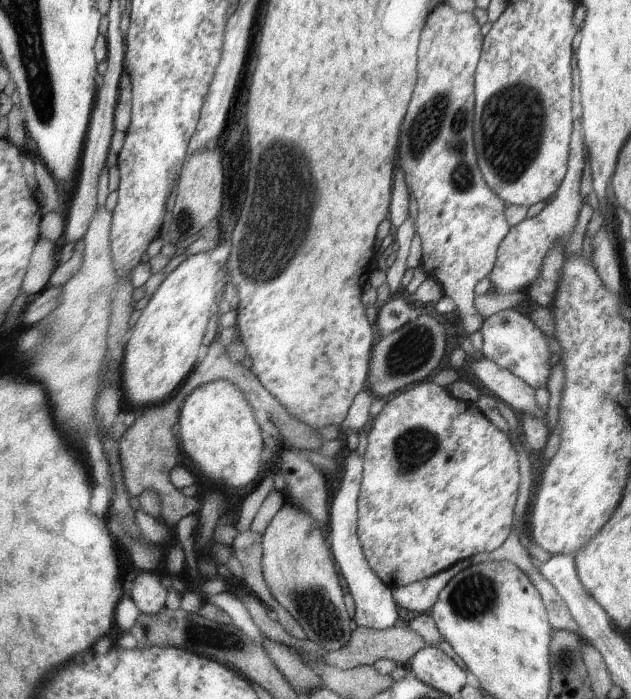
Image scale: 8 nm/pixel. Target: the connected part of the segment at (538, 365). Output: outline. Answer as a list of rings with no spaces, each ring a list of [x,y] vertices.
[[[517,308],[500,310],[486,317],[482,323],[480,332],[484,338],[482,354],[488,360],[495,361],[500,368],[506,368],[519,376],[526,384],[538,390],[538,386],[544,386],[548,380],[548,346],[546,346],[546,335],[542,338],[539,325],[532,322],[527,314]]]

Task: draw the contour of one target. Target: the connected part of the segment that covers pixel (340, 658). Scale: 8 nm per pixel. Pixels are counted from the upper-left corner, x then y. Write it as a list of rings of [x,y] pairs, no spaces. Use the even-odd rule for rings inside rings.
[[[395,625],[387,629],[373,629],[362,626],[356,627],[356,632],[351,636],[348,644],[340,650],[330,651],[324,656],[324,662],[328,666],[336,666],[340,669],[351,669],[358,665],[373,665],[376,660],[390,659],[400,664],[408,664],[421,648],[426,646],[426,640],[420,638],[420,634],[408,630],[403,626]]]

